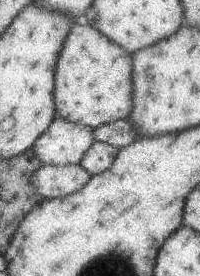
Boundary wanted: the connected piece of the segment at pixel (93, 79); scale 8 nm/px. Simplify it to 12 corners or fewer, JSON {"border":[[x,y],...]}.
{"border":[[73,24],[55,116],[94,129],[132,107],[132,53]]}

